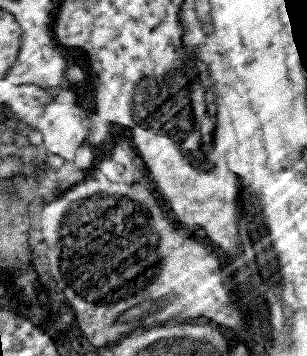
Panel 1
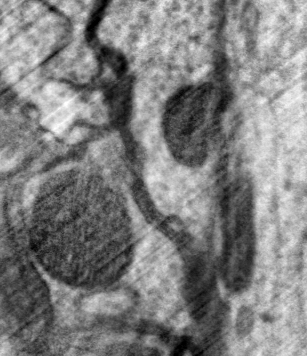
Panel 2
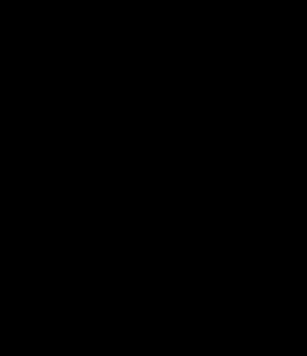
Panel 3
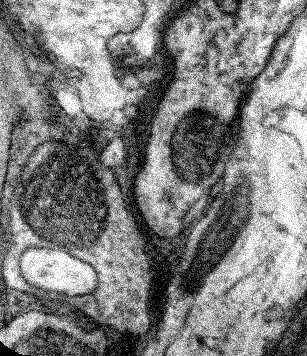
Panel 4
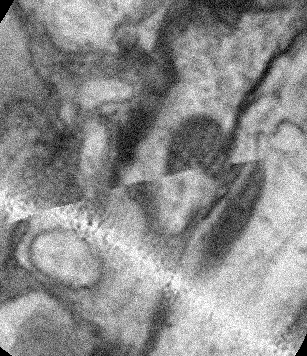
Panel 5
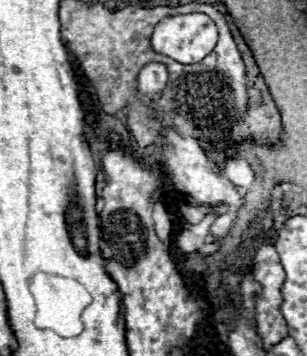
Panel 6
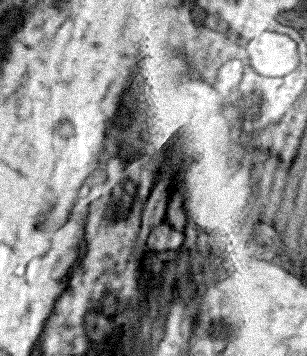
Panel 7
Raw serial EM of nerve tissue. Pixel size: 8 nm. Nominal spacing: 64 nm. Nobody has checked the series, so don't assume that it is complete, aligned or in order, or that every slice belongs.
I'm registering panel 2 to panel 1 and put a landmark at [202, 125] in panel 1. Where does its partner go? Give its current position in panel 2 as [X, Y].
[229, 146]

